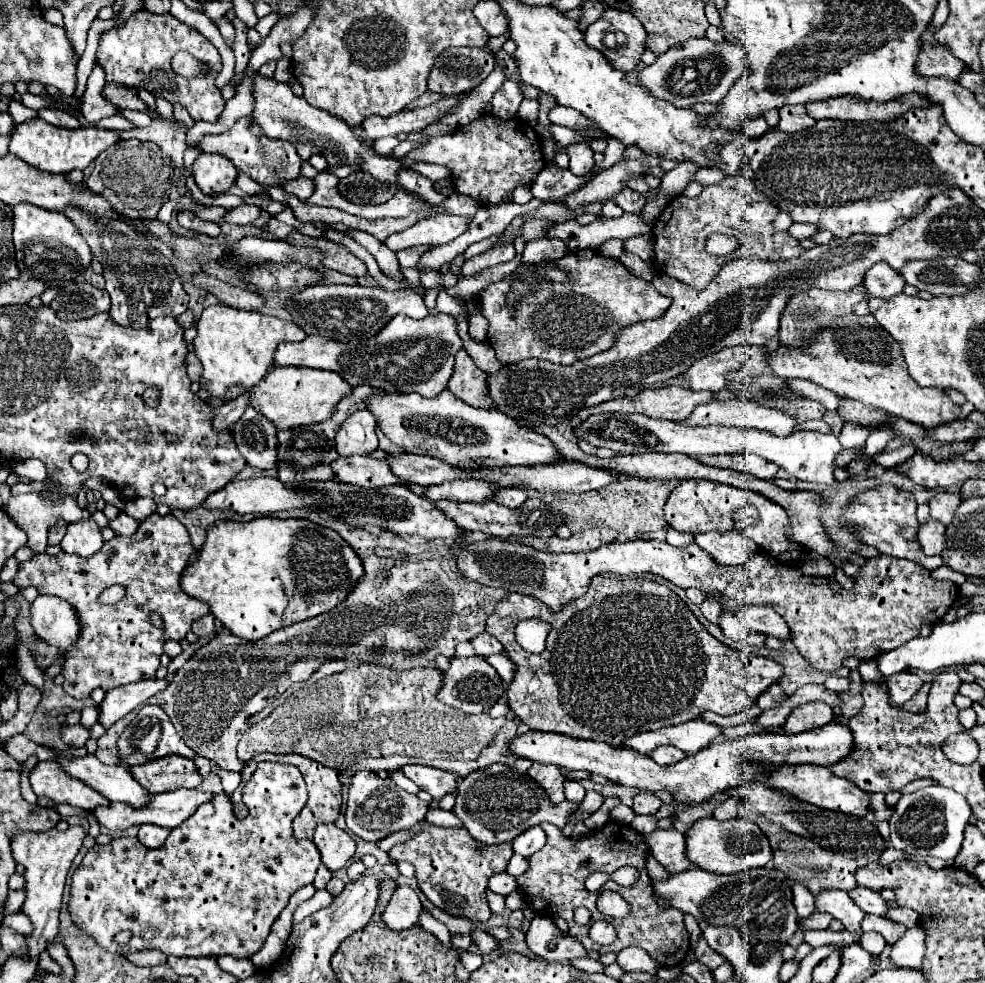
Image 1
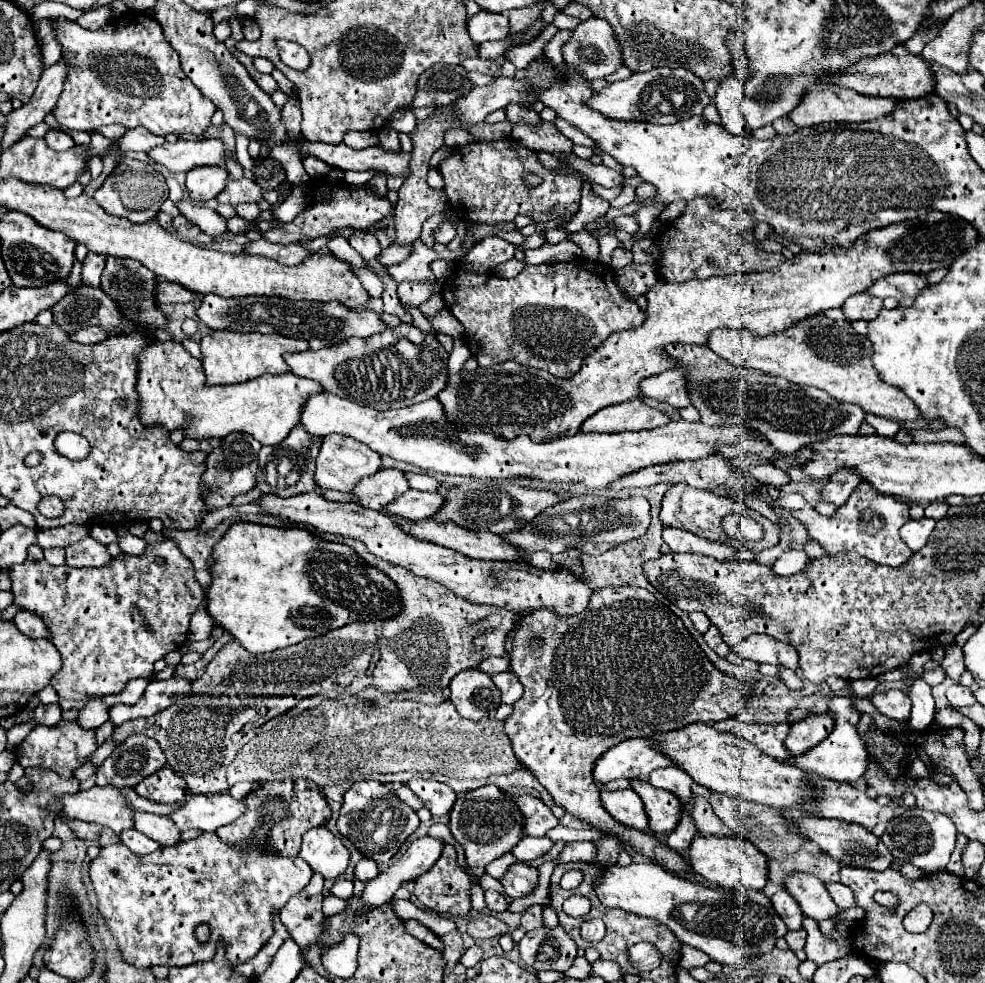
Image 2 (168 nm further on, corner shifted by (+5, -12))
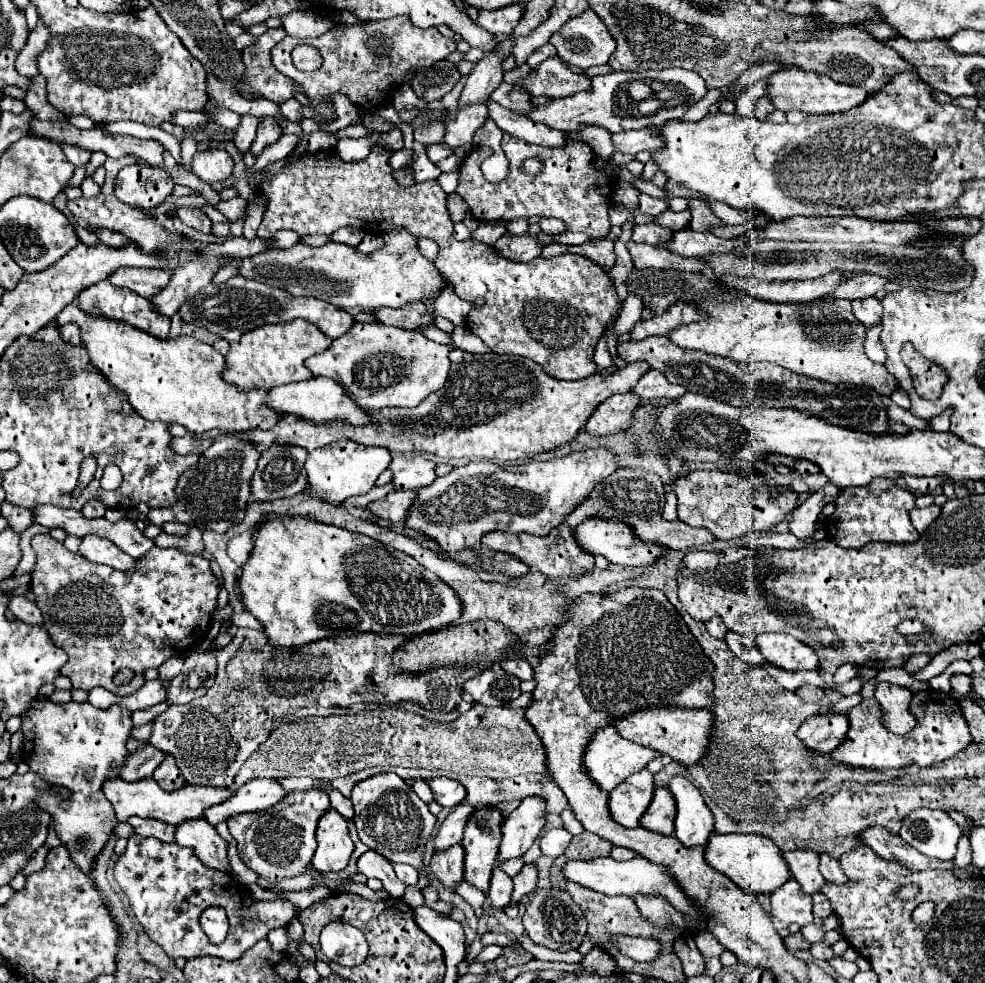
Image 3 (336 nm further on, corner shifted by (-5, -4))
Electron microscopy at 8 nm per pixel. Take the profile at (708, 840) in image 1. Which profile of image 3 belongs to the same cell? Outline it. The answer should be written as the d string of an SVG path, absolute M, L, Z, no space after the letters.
M713 834L705 846L705 860L751 896L773 894L791 878L775 842L759 834Z

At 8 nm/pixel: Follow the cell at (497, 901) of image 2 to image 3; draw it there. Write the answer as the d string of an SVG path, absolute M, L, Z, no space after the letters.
M495 866L491 876L491 886L489 886L491 904L495 908L505 908L511 900L511 894L513 894L513 880L499 866Z

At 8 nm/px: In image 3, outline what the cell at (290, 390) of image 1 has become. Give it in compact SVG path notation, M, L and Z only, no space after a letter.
M73 302L57 314L57 324L79 326L81 342L89 352L91 364L111 386L127 394L129 404L145 420L161 420L165 424L177 422L193 434L203 434L209 430L271 430L281 418L281 414L261 406L267 390L241 392L233 384L227 384L223 380L225 358L221 354L211 354L211 346L193 336L159 340L125 322L91 316Z

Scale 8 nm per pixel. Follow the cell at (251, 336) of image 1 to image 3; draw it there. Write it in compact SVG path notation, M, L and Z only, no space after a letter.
M293 320L287 324L265 324L243 334L239 342L231 344L231 350L225 356L227 370L223 372L223 378L225 382L235 384L239 390L269 390L287 382L309 380L313 378L313 374L309 368L305 368L305 360L313 354L327 350L331 342L333 340L329 336L325 336L319 328L305 320Z

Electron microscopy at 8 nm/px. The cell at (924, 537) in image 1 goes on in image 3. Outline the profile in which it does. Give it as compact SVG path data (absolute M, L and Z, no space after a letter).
M935 504L929 506L929 508L913 508L911 510L911 522L913 522L915 530L923 532L939 516L939 512L941 512L941 508L935 506Z

